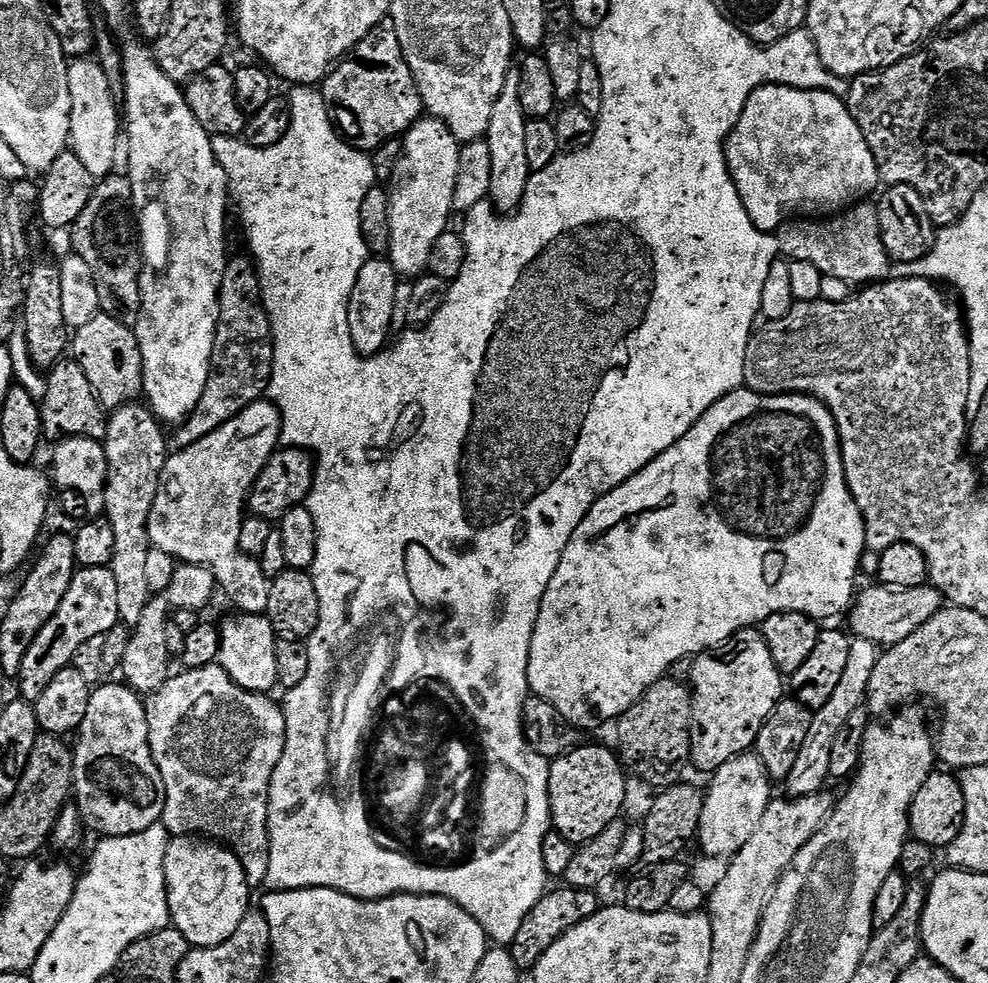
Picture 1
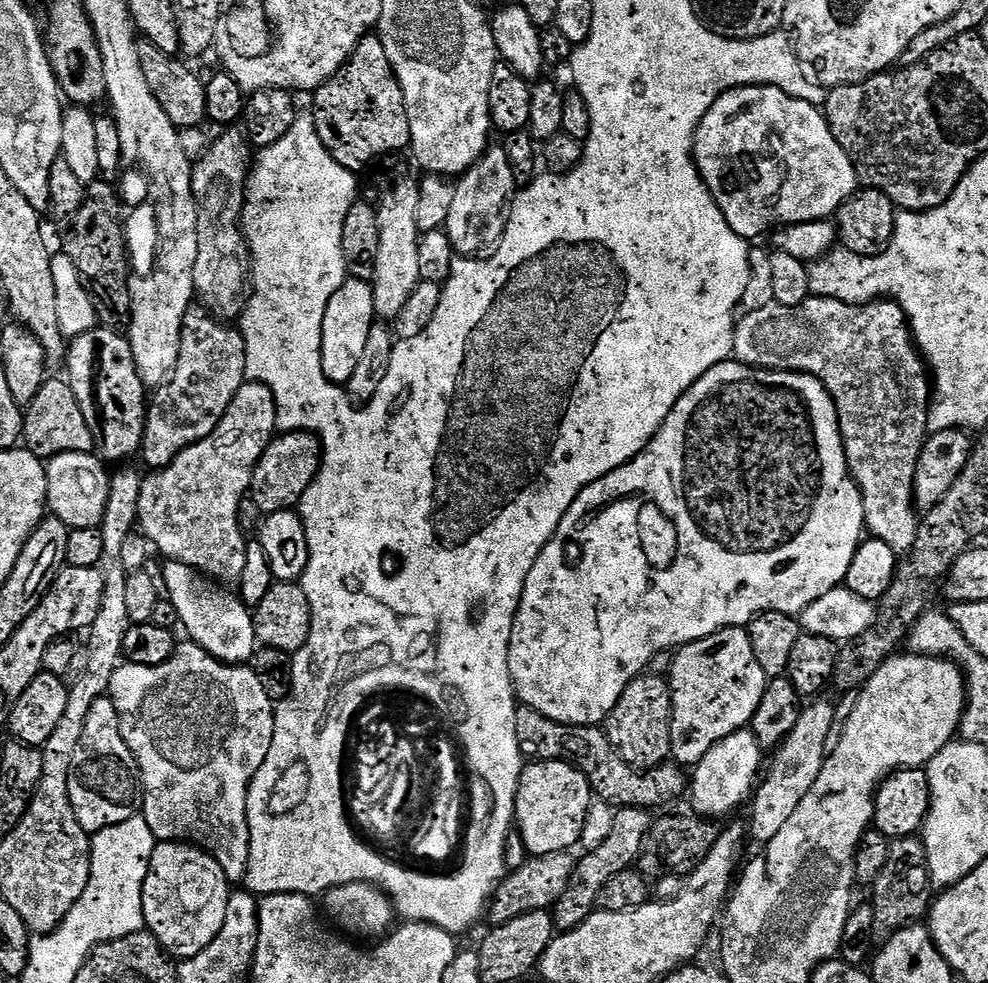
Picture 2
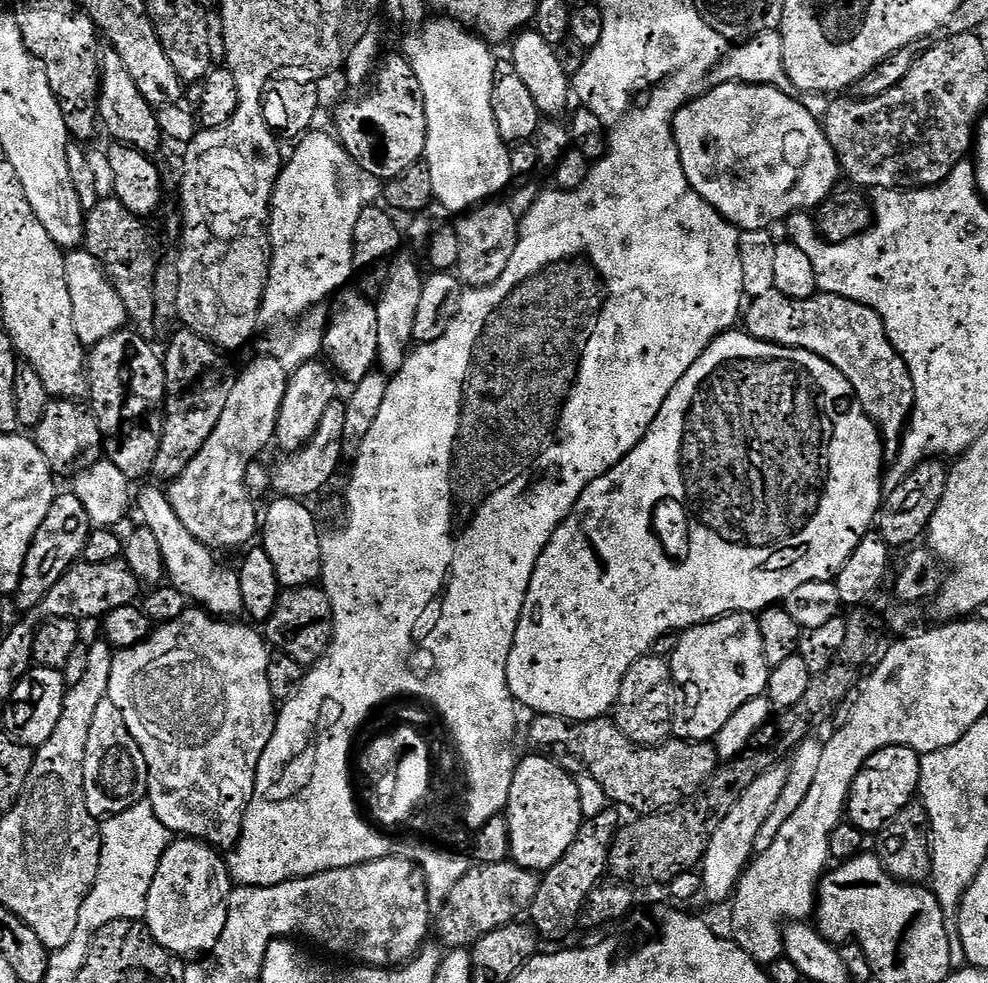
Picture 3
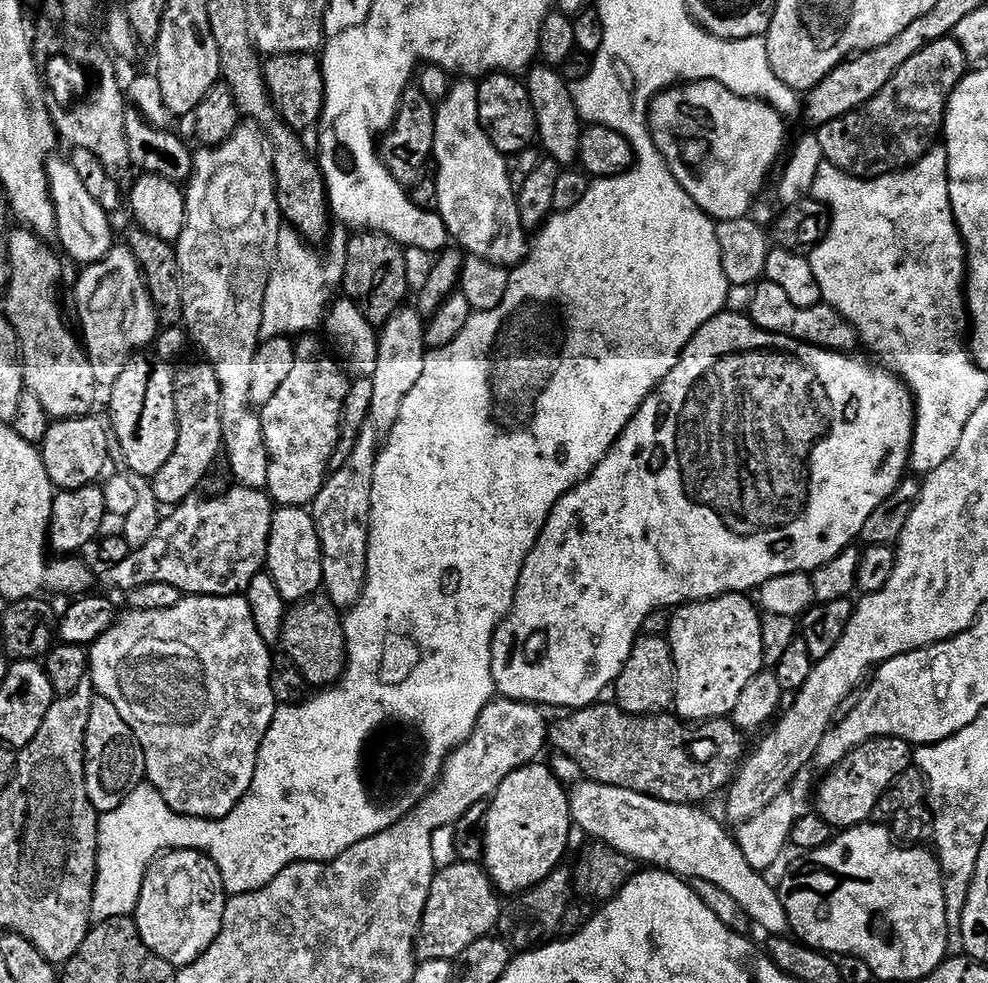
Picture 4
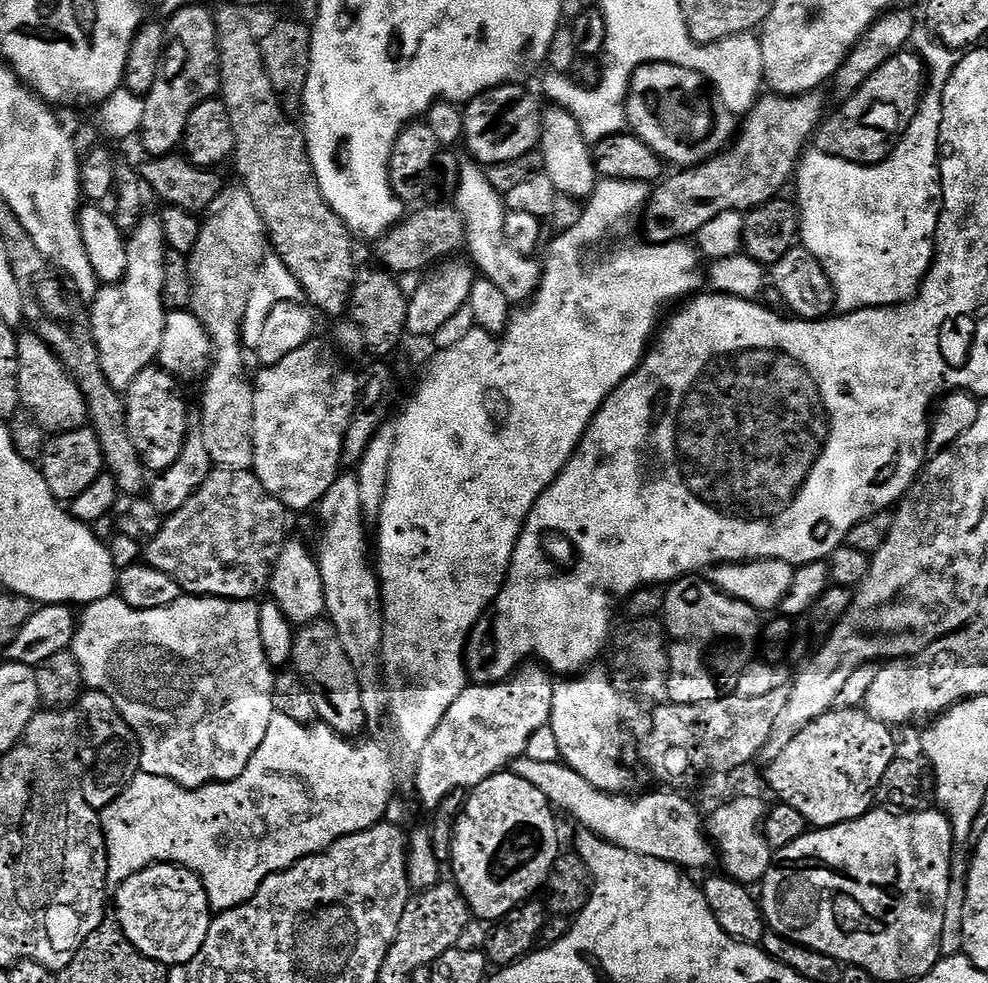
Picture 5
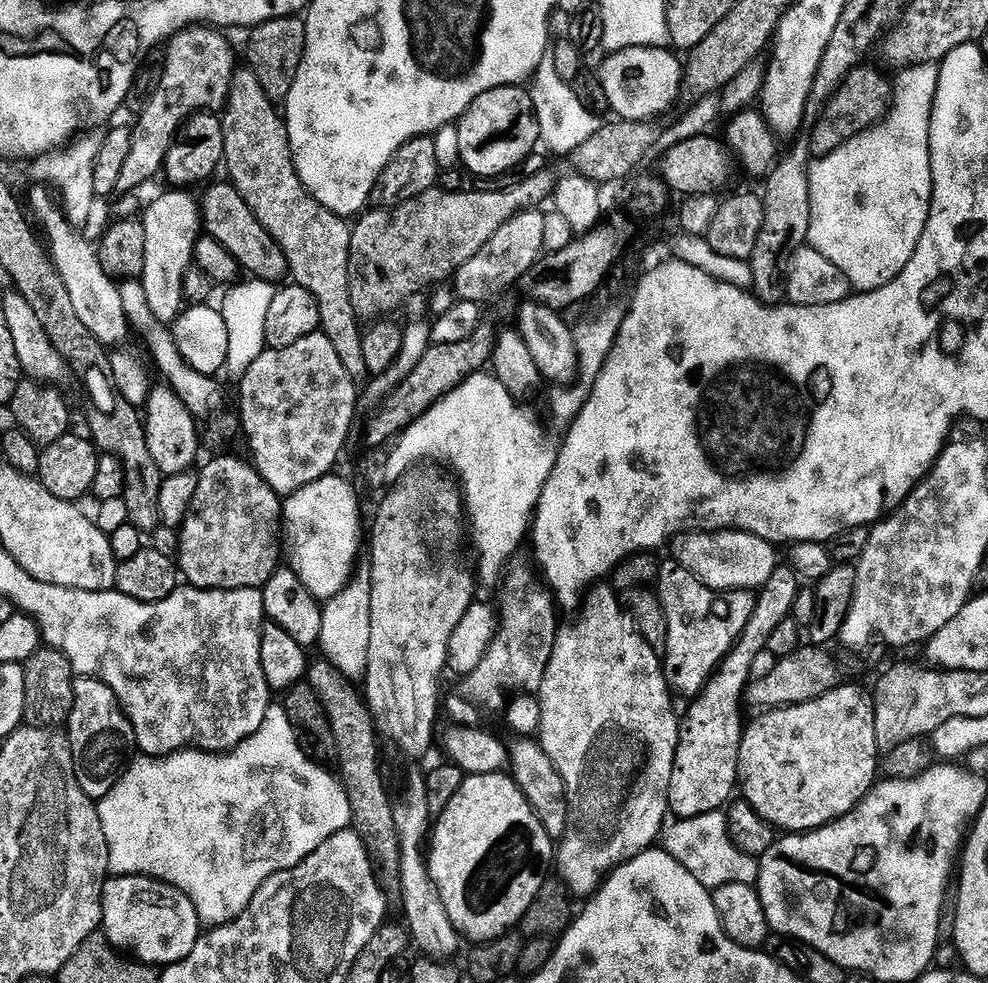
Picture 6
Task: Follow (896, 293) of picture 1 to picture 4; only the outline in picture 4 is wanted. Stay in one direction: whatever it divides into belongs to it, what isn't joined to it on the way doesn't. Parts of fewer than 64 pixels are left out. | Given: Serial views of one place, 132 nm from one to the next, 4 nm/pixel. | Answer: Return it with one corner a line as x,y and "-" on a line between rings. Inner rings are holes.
769,282
755,285
752,294
750,319
764,332
773,332
775,336
788,336
801,344
814,344
818,348
826,348
830,352
851,353
858,344
856,329
840,312
829,308
821,302
812,308
799,308
790,302
781,286

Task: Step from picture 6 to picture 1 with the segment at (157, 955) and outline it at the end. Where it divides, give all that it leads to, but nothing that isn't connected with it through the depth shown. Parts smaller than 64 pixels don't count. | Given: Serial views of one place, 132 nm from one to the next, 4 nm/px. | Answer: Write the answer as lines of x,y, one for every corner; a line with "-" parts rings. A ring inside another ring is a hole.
172,836
164,854
164,891
168,895
168,915
171,927
188,940
192,948
213,948
238,928
245,912
249,911
250,885
244,876
240,859
231,848
199,836

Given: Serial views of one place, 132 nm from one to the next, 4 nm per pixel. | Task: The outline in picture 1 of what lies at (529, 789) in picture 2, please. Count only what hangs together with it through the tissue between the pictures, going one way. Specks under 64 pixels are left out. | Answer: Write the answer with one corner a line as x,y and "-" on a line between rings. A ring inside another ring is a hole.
588,744
585,748
573,747
563,756
555,757
549,766
548,778
548,806
551,816
551,827
556,828
568,840
573,840
573,845
579,846
594,839
602,830
606,830
617,819
620,807
624,804
624,776
617,753
611,747
603,748
600,744

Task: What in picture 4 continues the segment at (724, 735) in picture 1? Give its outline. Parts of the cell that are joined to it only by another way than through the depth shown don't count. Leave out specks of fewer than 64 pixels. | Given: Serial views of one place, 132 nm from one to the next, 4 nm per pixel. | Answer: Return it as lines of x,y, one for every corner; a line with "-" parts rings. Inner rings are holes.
731,592
725,596
716,596
713,600
699,600
693,604
682,604
671,613
666,639
672,648
672,657
676,667
676,694
674,712
685,722
703,722
731,717
742,690
762,671
765,671
762,658
761,609
748,601
742,592

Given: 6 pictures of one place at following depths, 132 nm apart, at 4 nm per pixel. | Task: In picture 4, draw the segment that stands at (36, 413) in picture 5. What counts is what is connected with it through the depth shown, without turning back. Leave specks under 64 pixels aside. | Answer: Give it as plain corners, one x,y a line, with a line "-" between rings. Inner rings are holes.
16,226
8,237
8,287
3,293
3,315
7,316
10,326
14,326
16,337
20,343
20,358
24,365
24,386
32,392
42,404
48,417
53,421
69,420
79,416
91,416
96,404
98,385
94,378
94,366
90,366
87,351
78,339
77,333
64,325
64,312
60,309
60,292
56,287
60,284
60,275
64,268
60,265
61,257
51,243
45,242
35,232

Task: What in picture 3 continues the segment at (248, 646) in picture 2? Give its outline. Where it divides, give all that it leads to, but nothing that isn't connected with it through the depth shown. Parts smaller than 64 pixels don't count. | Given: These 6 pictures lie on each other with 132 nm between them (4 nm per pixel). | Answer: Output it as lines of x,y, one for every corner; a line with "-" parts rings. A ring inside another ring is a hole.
156,484
144,487
135,497
135,505
142,516
143,525
150,528
159,545
164,559
164,571
171,587
179,590
193,605
216,618
236,618
244,612
242,606
242,582
239,571
235,567
227,568
216,561
217,553
208,548
186,526
182,526
182,518
174,514
174,506
170,506
167,493

